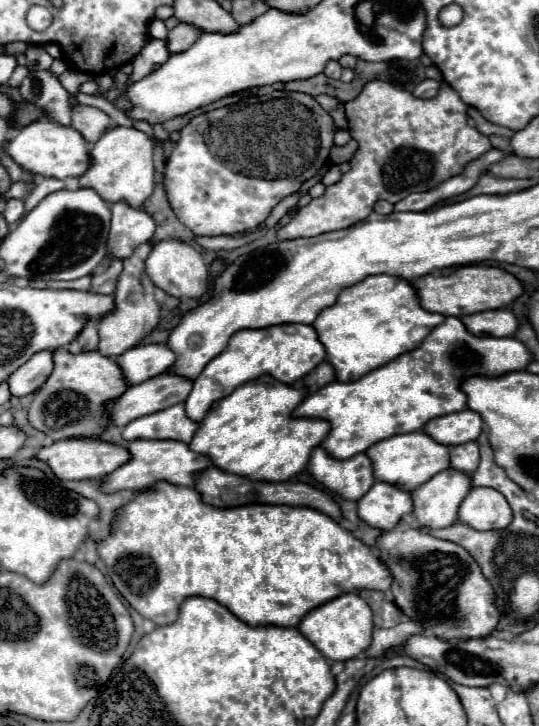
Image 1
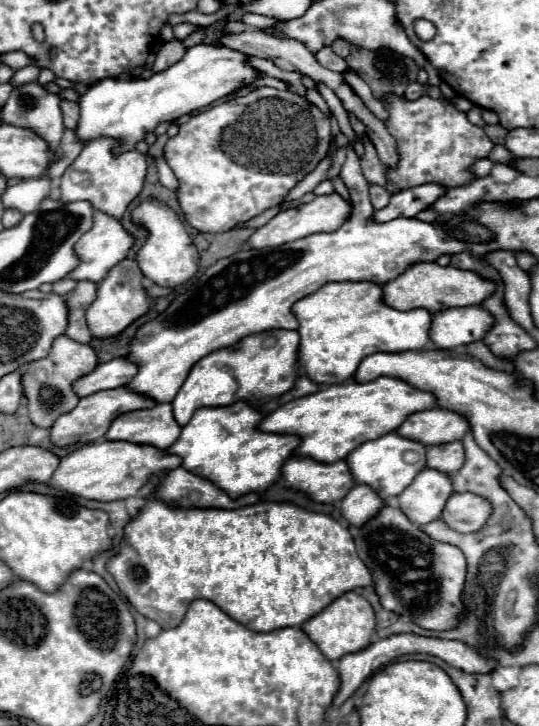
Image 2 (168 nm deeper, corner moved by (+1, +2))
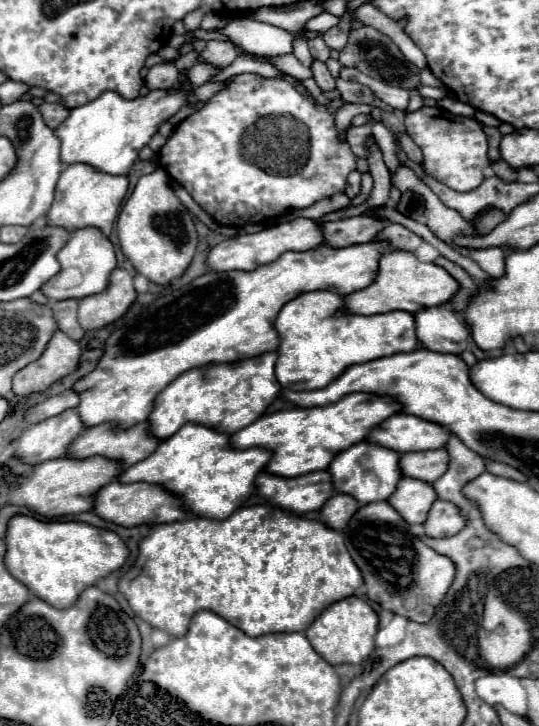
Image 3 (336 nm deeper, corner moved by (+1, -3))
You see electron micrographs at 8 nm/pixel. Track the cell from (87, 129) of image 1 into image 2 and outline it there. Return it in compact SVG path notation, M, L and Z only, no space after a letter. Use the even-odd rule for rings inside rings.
M63 100L61 102L61 110L63 110L63 124L65 124L65 128L75 130L77 122L79 122L79 104Z

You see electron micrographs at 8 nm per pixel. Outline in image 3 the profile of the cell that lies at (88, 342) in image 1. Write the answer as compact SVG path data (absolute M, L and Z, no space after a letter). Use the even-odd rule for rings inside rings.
M65 299L65 301L51 303L51 311L57 321L57 327L75 341L79 341L85 335L85 331L79 327L79 321L77 321L77 303L79 303L77 299Z

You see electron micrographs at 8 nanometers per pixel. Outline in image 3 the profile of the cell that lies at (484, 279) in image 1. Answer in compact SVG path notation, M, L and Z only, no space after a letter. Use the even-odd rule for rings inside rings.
M385 251L379 259L379 269L375 275L375 281L359 289L355 293L349 293L343 297L343 309L337 311L337 315L343 313L355 313L355 315L377 315L387 311L407 311L415 313L423 307L435 307L451 299L451 295L457 291L459 283L439 265L435 263L423 263L409 251Z

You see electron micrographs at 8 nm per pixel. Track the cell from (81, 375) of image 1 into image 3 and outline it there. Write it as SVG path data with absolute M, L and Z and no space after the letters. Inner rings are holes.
M55 331L49 339L43 355L23 367L13 377L13 393L17 397L27 397L37 391L45 391L65 375L77 369L81 347L71 337L63 335L63 331Z

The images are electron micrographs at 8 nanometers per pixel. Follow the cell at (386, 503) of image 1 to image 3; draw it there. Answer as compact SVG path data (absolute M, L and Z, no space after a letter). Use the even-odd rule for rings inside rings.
M335 493L335 495L333 495L331 499L327 499L327 503L319 509L319 519L321 519L321 523L325 523L327 527L331 527L331 529L335 529L335 531L341 531L341 529L349 523L351 515L353 515L357 509L359 509L359 505L357 505L355 499L351 499L349 495L339 495L339 493Z

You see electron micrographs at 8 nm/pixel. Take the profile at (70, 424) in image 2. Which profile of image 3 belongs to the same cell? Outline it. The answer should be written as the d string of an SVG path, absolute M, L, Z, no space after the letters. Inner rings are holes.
M67 409L61 415L27 427L19 439L15 457L23 463L37 465L49 459L59 459L67 453L69 443L85 431L77 411Z

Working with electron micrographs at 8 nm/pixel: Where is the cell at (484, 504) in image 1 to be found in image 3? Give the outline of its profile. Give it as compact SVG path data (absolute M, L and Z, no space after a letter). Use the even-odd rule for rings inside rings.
M435 501L423 523L427 537L451 537L465 527L459 509L449 501Z

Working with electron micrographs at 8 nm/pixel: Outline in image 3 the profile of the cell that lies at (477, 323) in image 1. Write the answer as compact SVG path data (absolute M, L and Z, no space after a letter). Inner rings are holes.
M427 307L415 317L415 335L429 349L437 353L461 353L467 345L467 325L447 307Z

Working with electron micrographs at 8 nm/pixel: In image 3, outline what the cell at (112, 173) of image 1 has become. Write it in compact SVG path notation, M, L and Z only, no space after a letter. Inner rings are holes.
M67 165L59 177L55 189L55 201L47 213L47 223L51 227L63 227L65 231L77 231L85 227L97 227L105 237L109 237L113 223L117 219L119 207L127 193L127 177L125 175L107 175L91 169L89 165Z

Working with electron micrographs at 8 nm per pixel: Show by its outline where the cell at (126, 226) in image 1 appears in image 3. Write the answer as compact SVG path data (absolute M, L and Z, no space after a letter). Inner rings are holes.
M99 229L75 231L69 237L69 241L59 249L57 261L61 263L61 271L41 287L41 293L53 301L83 299L87 295L95 295L95 293L103 291L103 287L107 287L107 279L109 279L111 271L117 267L115 249L113 249L111 241Z

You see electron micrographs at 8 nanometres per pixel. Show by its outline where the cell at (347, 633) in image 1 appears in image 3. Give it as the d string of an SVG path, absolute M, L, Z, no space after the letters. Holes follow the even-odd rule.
M345 597L331 607L327 607L305 631L309 643L313 649L331 665L343 665L343 663L353 663L361 665L371 659L375 651L375 633L377 633L379 617L373 611L373 607L361 599L361 597Z

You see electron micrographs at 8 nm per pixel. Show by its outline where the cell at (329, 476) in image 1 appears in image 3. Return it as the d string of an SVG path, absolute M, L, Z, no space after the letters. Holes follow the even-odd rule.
M263 471L255 477L255 489L271 505L299 515L321 509L335 493L327 471L313 471L291 479Z

